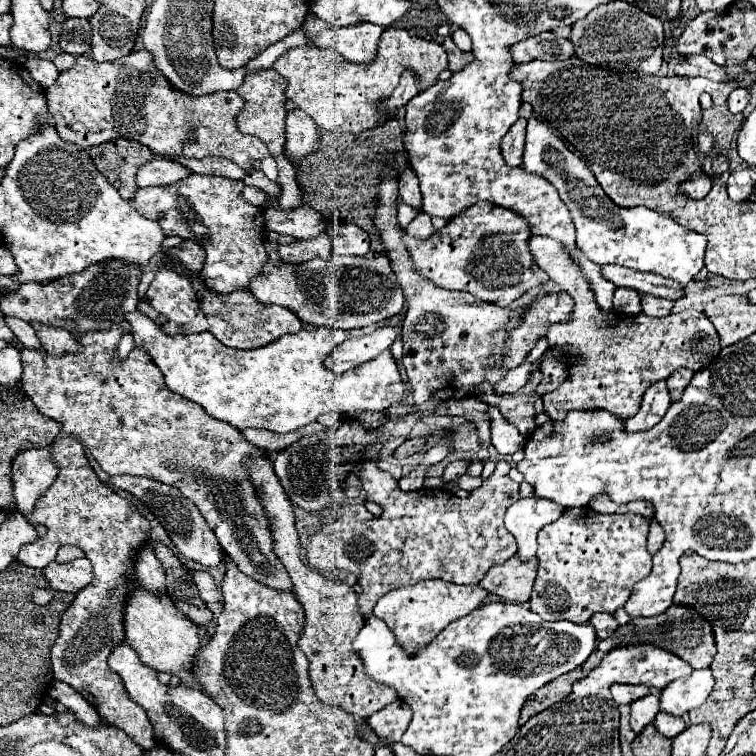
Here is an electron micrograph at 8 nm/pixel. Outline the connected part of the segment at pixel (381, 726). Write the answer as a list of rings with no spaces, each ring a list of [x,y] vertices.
[[[395,701],[395,703],[387,705],[385,709],[373,713],[369,717],[369,723],[381,739],[395,743],[403,737],[405,729],[409,727],[411,717],[413,717],[413,713],[411,713],[409,705],[403,705],[403,701]]]

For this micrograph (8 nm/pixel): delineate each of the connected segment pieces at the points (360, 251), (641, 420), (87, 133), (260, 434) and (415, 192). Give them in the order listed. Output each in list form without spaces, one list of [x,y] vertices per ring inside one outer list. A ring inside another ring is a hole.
[[[330,223],[326,231],[333,241],[333,255],[369,255],[369,235],[361,227],[351,223]]]
[[[665,381],[651,385],[643,395],[643,403],[641,403],[639,413],[635,417],[631,417],[629,421],[625,421],[625,431],[651,429],[653,425],[657,425],[657,421],[661,421],[661,417],[669,409],[669,405],[671,405],[671,399],[669,399],[669,391],[667,391]]]
[[[145,49],[133,51],[113,63],[97,63],[81,55],[75,67],[63,71],[57,81],[45,91],[49,111],[55,119],[57,133],[63,141],[75,143],[81,149],[107,143],[111,139],[133,139],[153,153],[185,155],[203,159],[217,155],[235,161],[249,171],[253,159],[269,155],[265,143],[253,135],[239,133],[235,117],[245,101],[235,91],[219,91],[205,97],[189,97],[177,93],[153,67],[151,53]],[[195,129],[195,141],[187,143],[185,135]]]
[[[311,423],[311,425],[307,425],[307,427],[301,427],[301,429],[297,429],[297,431],[291,431],[291,433],[287,433],[287,435],[277,435],[277,433],[259,431],[259,429],[243,429],[241,433],[243,433],[243,437],[245,437],[247,441],[251,441],[253,445],[259,445],[259,447],[267,449],[269,453],[275,453],[275,451],[281,451],[281,449],[289,447],[291,443],[299,441],[301,437],[313,435],[313,433],[321,431],[321,429],[325,429],[325,427],[319,425],[319,423]]]
[[[411,167],[403,169],[399,175],[399,195],[405,205],[411,205],[415,209],[421,209],[421,191],[419,191],[419,179],[411,171]]]

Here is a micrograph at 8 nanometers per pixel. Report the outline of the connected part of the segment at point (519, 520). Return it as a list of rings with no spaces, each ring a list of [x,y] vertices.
[[[529,497],[529,499],[519,499],[515,501],[507,513],[505,513],[505,527],[509,529],[509,533],[517,539],[517,545],[519,545],[519,555],[521,559],[531,559],[537,551],[537,533],[549,525],[551,521],[557,521],[561,517],[561,513],[565,511],[565,507],[549,501],[549,499],[539,499],[539,497]]]

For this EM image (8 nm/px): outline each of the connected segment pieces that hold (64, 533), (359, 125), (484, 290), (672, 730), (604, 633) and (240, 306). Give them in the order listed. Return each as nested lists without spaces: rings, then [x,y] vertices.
[[[63,437],[63,439],[57,439],[53,443],[53,461],[59,467],[59,475],[57,475],[55,483],[47,489],[45,497],[41,497],[41,501],[37,501],[37,509],[27,517],[27,521],[33,527],[43,525],[47,529],[47,533],[43,537],[39,535],[29,545],[23,545],[19,549],[17,559],[21,563],[25,563],[27,567],[43,569],[43,565],[49,565],[55,559],[60,547],[75,545],[75,547],[83,549],[85,557],[93,565],[95,575],[93,575],[91,583],[75,595],[73,603],[69,605],[69,609],[61,617],[59,637],[57,637],[55,645],[51,647],[51,667],[53,667],[55,679],[71,685],[77,693],[81,693],[97,709],[101,721],[123,729],[141,749],[149,751],[149,749],[155,747],[155,737],[153,737],[153,729],[151,729],[151,723],[147,719],[147,713],[145,713],[145,709],[141,709],[141,705],[137,705],[129,697],[121,677],[107,665],[107,659],[111,655],[111,649],[115,649],[117,645],[123,643],[123,627],[125,627],[123,625],[123,609],[125,609],[125,601],[127,601],[127,597],[133,589],[133,581],[137,579],[135,577],[135,553],[143,545],[149,543],[151,525],[145,523],[145,517],[137,511],[137,507],[129,499],[117,495],[111,487],[107,487],[97,477],[97,473],[93,471],[93,467],[89,465],[89,461],[85,457],[83,445],[75,437]]]
[[[391,25],[379,39],[375,61],[367,65],[349,63],[345,57],[341,57],[341,53],[331,49],[301,45],[279,55],[273,69],[287,79],[285,97],[291,99],[297,109],[305,111],[321,129],[327,129],[339,137],[343,133],[375,129],[389,119],[391,111],[379,109],[379,103],[391,97],[405,69],[411,69],[421,79],[421,89],[431,87],[439,73],[447,69],[447,53],[439,43],[413,37],[407,29]]]
[[[481,201],[449,219],[449,223],[435,231],[431,239],[419,241],[405,233],[403,241],[415,269],[429,277],[437,287],[465,291],[483,301],[509,305],[529,289],[541,289],[549,281],[547,273],[529,253],[529,237],[533,235],[529,233],[529,225],[525,225],[525,217],[517,217],[517,213],[509,213],[509,209]]]
[[[659,711],[657,717],[655,717],[655,727],[657,727],[657,731],[659,731],[661,735],[673,739],[673,737],[679,735],[687,725],[685,725],[683,717],[673,717],[673,715],[665,713],[665,711]]]
[[[597,613],[597,615],[591,617],[589,623],[595,627],[599,641],[601,641],[601,639],[607,639],[607,637],[619,627],[619,623],[615,621],[615,617],[613,617],[611,613]]]
[[[171,263],[171,267],[179,273],[185,273],[191,283],[193,289],[197,291],[197,295],[201,297],[201,309],[209,321],[209,331],[225,345],[225,347],[233,347],[233,349],[259,349],[269,345],[271,341],[277,341],[283,335],[289,333],[297,333],[301,331],[301,321],[297,315],[293,315],[289,309],[279,307],[279,305],[265,305],[259,303],[247,289],[239,289],[231,295],[217,295],[213,291],[209,291],[203,283],[201,277],[193,277],[191,273],[187,273],[179,263]]]

